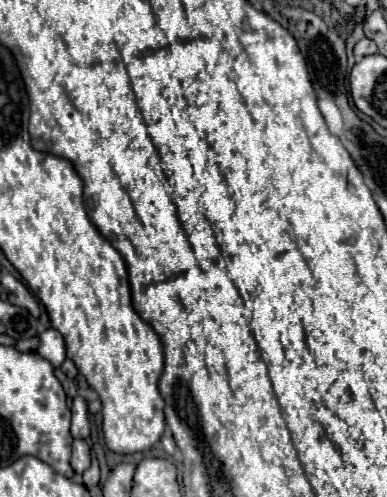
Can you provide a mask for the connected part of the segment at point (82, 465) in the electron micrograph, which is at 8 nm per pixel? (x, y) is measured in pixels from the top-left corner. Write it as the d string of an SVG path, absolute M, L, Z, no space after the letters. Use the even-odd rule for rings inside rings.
M73 440L73 456L71 466L77 474L83 474L91 466L91 452L85 440Z

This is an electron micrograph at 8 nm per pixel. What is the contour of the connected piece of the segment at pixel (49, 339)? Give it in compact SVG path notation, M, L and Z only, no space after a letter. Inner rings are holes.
M47 328L39 334L39 356L49 360L53 366L61 366L65 360L65 342L55 328Z

